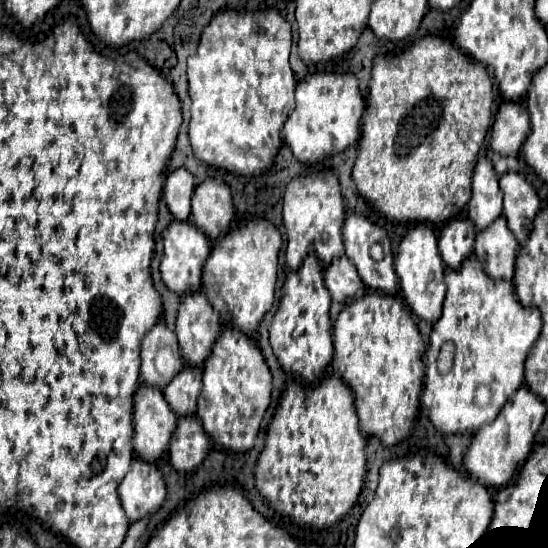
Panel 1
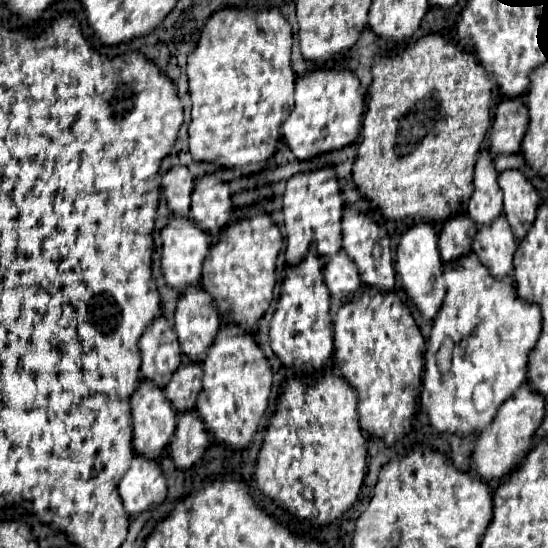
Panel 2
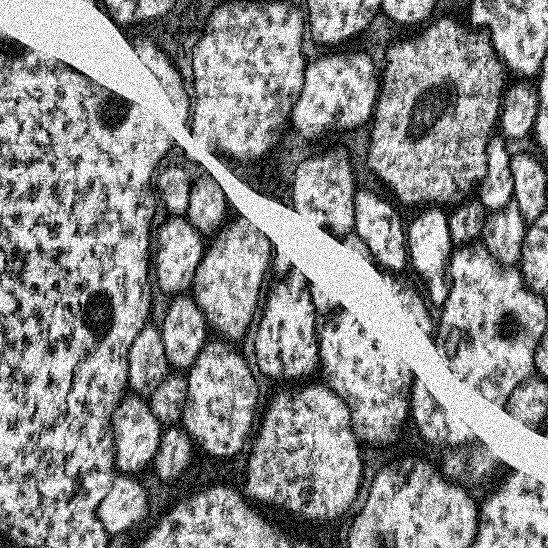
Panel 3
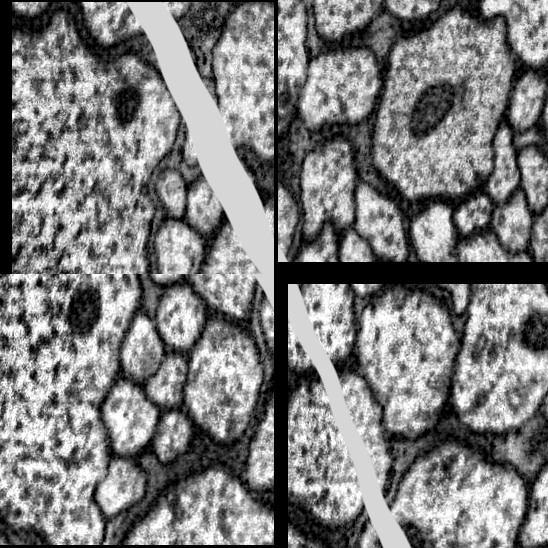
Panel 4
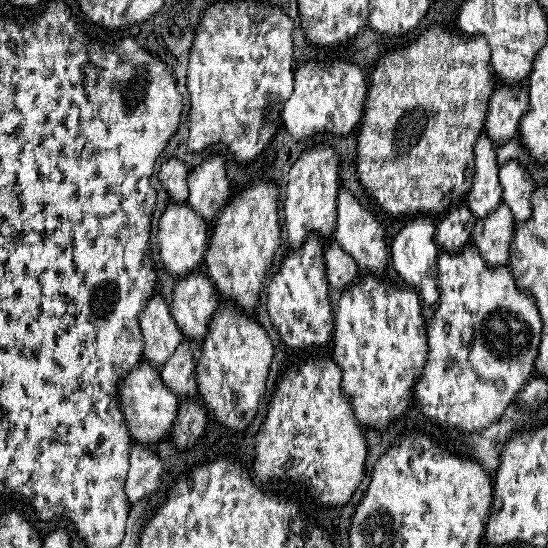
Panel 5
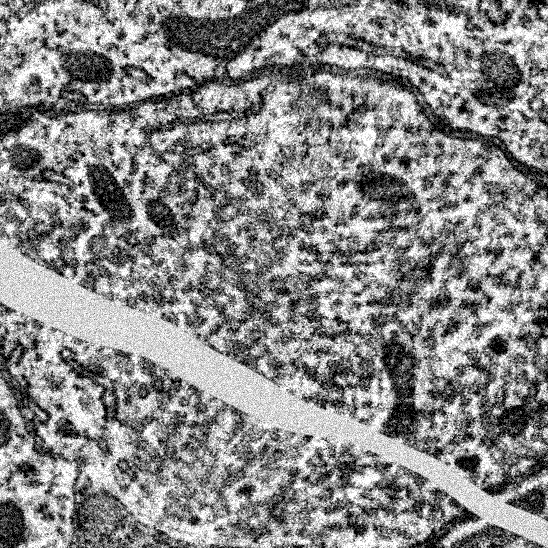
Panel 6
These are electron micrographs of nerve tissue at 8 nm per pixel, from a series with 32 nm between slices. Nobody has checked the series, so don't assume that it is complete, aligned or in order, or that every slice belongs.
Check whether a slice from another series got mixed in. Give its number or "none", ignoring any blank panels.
6

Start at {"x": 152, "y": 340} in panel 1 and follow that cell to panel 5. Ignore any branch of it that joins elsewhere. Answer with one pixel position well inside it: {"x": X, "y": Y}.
{"x": 161, "y": 335}

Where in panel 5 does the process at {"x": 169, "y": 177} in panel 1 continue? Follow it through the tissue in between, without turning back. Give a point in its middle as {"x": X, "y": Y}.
{"x": 174, "y": 174}

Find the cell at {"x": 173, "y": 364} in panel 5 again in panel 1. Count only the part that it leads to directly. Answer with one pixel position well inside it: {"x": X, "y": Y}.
{"x": 181, "y": 394}

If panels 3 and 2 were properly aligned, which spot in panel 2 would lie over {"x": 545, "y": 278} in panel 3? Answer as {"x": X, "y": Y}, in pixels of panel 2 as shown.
{"x": 538, "y": 286}

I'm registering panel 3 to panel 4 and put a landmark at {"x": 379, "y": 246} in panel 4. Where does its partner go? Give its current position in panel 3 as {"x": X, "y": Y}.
{"x": 378, "y": 248}

